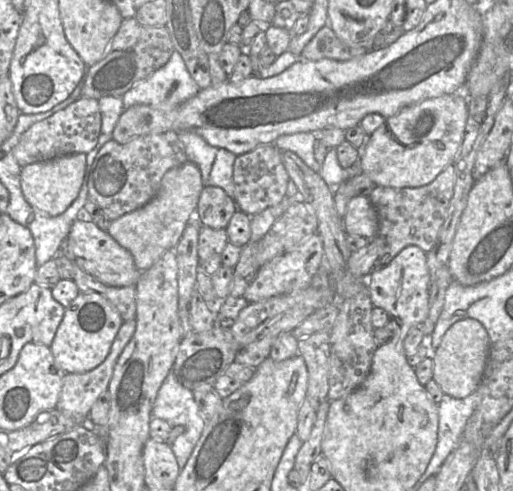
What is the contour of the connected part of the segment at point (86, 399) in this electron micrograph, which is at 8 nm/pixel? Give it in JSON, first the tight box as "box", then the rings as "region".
{"box":[56,320,135,418],"region":[[[135,320],[124,322],[119,328],[106,359],[85,373],[65,374],[56,405],[65,415],[86,418],[98,397],[106,392],[116,361],[135,331]]]}

